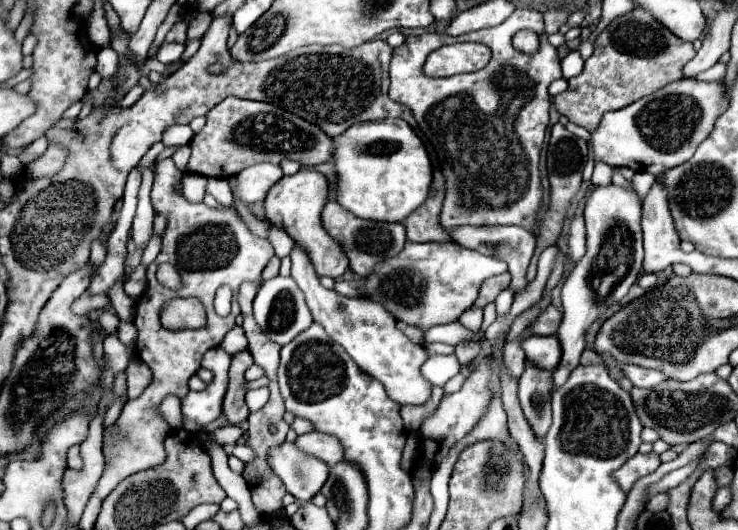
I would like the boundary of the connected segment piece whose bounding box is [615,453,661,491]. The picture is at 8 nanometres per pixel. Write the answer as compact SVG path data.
M637 453L621 469L615 471L615 479L619 481L619 485L621 485L623 491L631 491L633 483L639 477L645 477L645 475L653 473L659 465L661 465L661 460L656 453L649 453L649 455Z

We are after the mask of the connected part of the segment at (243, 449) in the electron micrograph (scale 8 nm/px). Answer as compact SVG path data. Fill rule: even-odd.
M235 445L233 455L237 457L237 459L241 459L243 463L251 463L251 461L255 459L255 453L253 453L253 449L251 449L249 445Z

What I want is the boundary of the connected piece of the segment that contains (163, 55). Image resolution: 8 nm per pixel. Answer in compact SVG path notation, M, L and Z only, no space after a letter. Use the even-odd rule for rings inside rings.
M165 43L165 45L159 49L157 59L167 65L167 63L173 63L173 61L179 61L181 55L183 55L183 45L179 45L179 43Z

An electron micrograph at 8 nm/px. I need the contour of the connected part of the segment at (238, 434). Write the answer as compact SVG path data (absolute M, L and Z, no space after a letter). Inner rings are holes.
M227 425L227 427L221 427L221 429L213 431L213 437L221 445L235 445L243 437L243 429L237 427L237 425Z

